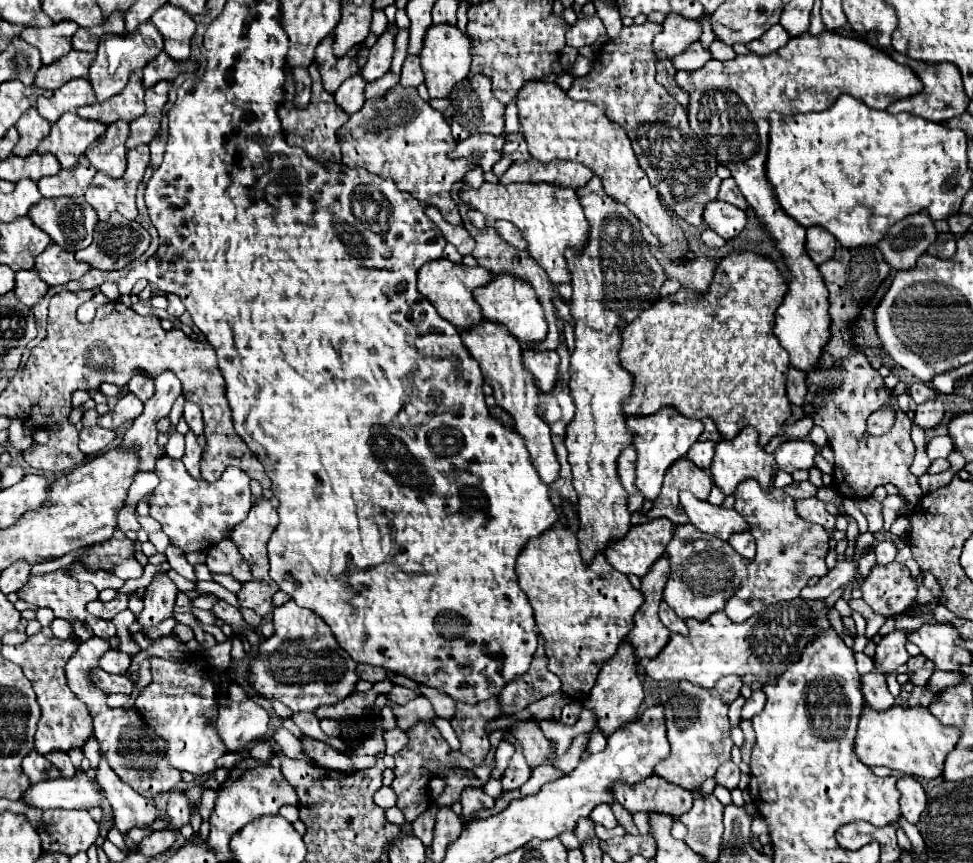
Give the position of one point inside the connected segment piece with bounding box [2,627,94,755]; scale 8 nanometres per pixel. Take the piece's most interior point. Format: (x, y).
(65, 721)

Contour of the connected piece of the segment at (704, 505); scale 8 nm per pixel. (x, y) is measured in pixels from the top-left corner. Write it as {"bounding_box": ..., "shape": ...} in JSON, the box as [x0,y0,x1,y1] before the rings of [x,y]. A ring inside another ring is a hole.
{"bounding_box":[680,491,752,541],"shape":[[[684,491],[680,493],[680,503],[696,529],[702,533],[710,533],[722,541],[728,541],[732,533],[742,533],[752,529],[750,523],[744,521],[744,517],[734,509],[724,509],[718,505],[710,505],[708,501],[696,499],[692,493]]]}

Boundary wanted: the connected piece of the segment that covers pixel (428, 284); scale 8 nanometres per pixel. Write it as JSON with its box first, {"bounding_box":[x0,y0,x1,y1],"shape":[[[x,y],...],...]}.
{"bounding_box":[418,259,492,331],"shape":[[[444,259],[430,261],[420,267],[418,271],[418,291],[436,307],[438,315],[450,321],[458,331],[470,331],[484,321],[480,313],[480,305],[472,299],[472,291],[478,287],[484,287],[492,281],[492,273],[486,273],[482,267],[466,267],[462,263],[452,263]]]}

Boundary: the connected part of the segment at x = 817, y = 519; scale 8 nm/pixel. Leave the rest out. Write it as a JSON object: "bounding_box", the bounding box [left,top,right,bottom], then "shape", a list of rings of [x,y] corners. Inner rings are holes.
{"bounding_box":[796,497,836,533],"shape":[[[818,497],[796,501],[796,511],[798,511],[798,515],[804,517],[806,521],[818,523],[818,525],[822,525],[826,531],[830,531],[830,533],[832,533],[834,527],[836,527],[836,519],[826,511],[824,501],[820,501]]]}

